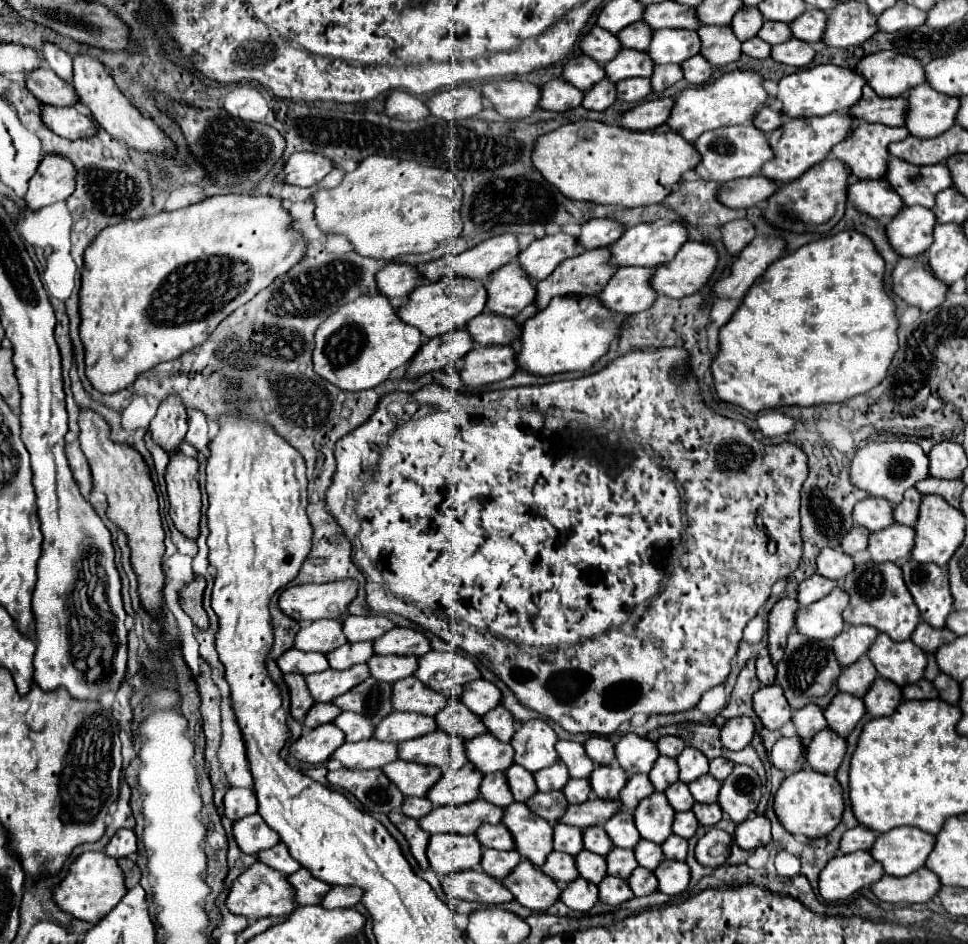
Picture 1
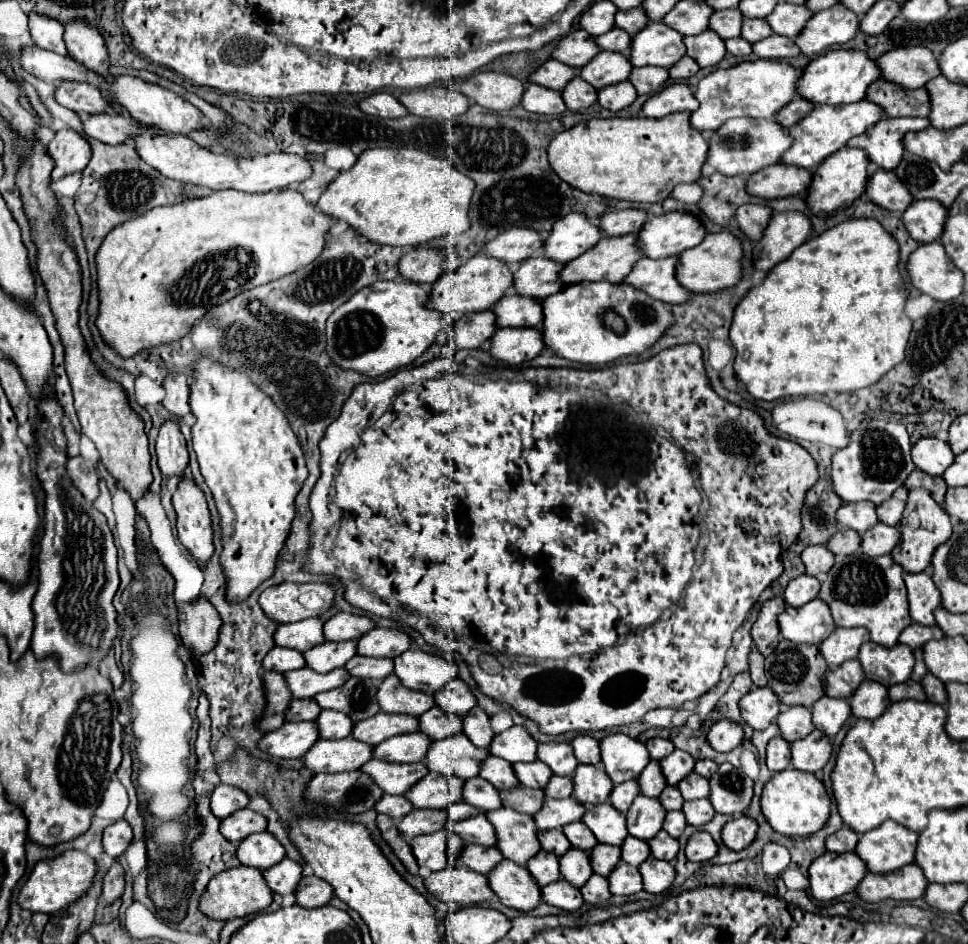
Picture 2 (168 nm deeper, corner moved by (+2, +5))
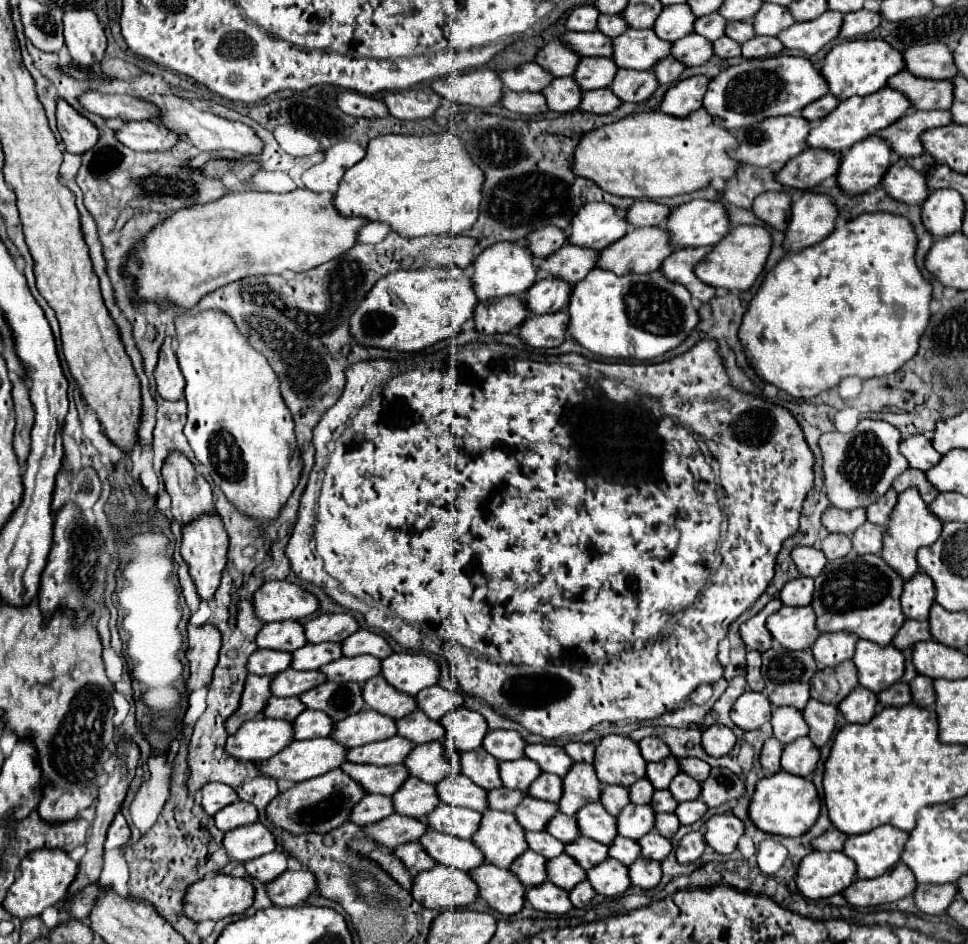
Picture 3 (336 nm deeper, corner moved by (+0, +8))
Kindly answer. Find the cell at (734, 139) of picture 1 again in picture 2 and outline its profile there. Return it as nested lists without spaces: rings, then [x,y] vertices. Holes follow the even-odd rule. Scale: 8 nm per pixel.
[[[733,118],[727,120],[721,128],[709,138],[707,162],[725,176],[751,176],[757,170],[777,164],[781,154],[791,146],[791,136],[775,120],[757,120],[757,118]]]

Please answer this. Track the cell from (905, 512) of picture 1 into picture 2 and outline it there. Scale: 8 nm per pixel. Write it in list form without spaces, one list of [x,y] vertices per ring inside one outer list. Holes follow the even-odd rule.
[[[901,486],[895,496],[891,496],[889,500],[885,500],[883,504],[877,506],[877,514],[879,514],[879,520],[889,524],[889,526],[897,526],[901,522],[901,516],[903,516],[903,508],[905,508],[905,502],[907,502],[907,494],[909,490],[905,486]]]

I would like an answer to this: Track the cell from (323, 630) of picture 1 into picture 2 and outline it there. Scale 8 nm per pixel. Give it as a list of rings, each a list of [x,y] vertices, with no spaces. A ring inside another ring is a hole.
[[[313,618],[313,620],[301,620],[297,624],[281,624],[275,632],[275,644],[293,648],[299,652],[307,652],[315,644],[325,642],[323,636],[323,620]]]

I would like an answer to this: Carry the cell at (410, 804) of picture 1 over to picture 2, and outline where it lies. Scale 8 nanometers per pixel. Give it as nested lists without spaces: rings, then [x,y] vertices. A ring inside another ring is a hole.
[[[385,794],[377,804],[375,804],[377,812],[389,814],[395,820],[401,820],[401,816],[407,816],[409,812],[413,812],[413,804],[409,804],[409,800],[405,800],[405,796],[391,796]]]

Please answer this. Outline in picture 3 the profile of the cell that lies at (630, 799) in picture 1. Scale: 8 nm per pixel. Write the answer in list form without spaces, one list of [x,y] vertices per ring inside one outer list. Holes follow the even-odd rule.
[[[603,787],[601,789],[601,805],[613,817],[617,817],[621,813],[623,805],[627,805],[627,803],[629,803],[627,789],[623,789],[623,787]]]

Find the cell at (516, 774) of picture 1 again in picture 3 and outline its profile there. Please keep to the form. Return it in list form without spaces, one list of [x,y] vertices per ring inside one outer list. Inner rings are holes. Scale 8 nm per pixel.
[[[479,747],[475,751],[459,753],[457,755],[457,765],[459,765],[459,773],[469,777],[475,785],[483,787],[485,791],[501,787],[499,763],[485,749]]]

